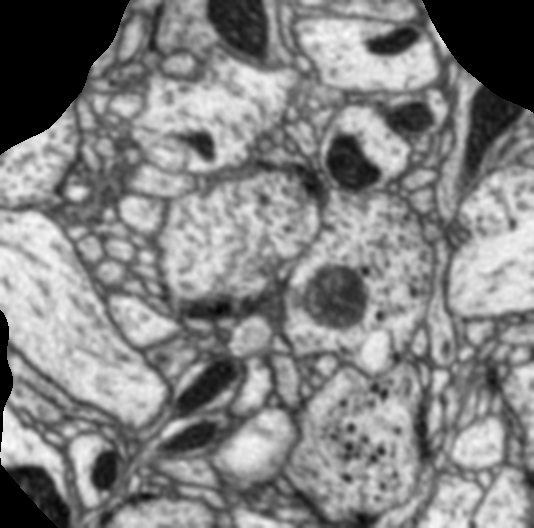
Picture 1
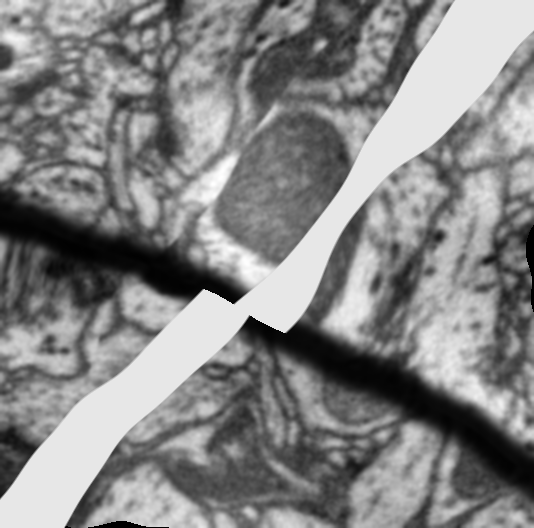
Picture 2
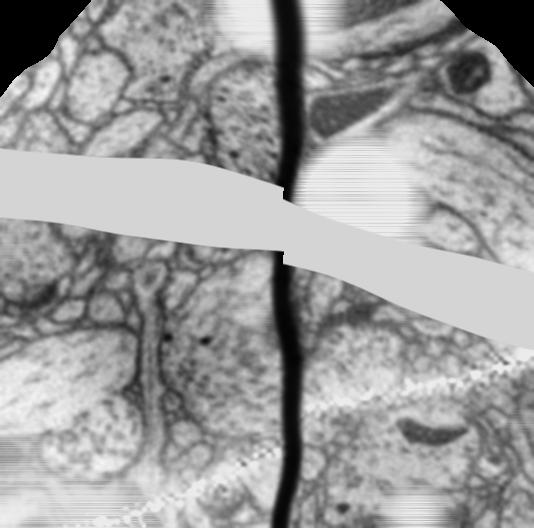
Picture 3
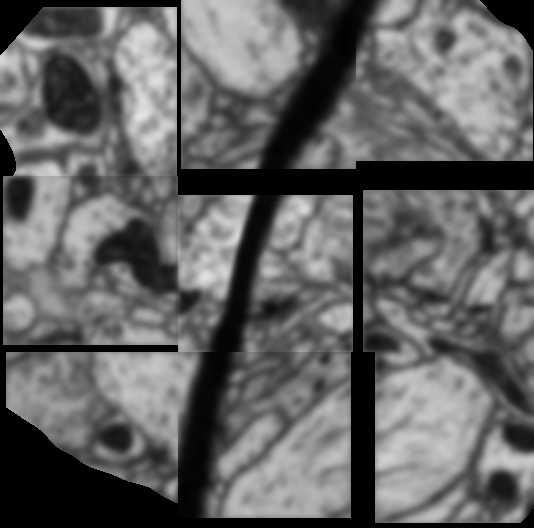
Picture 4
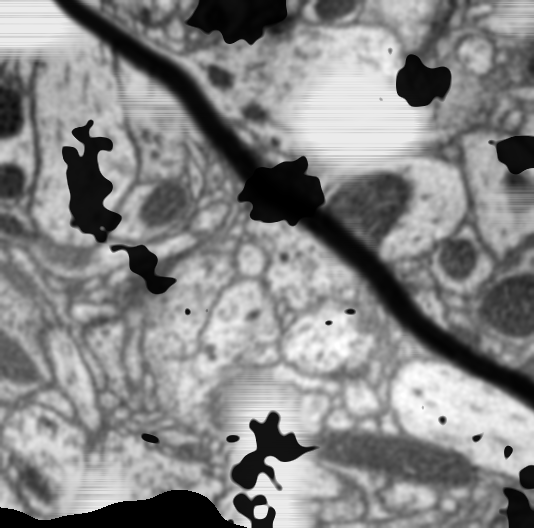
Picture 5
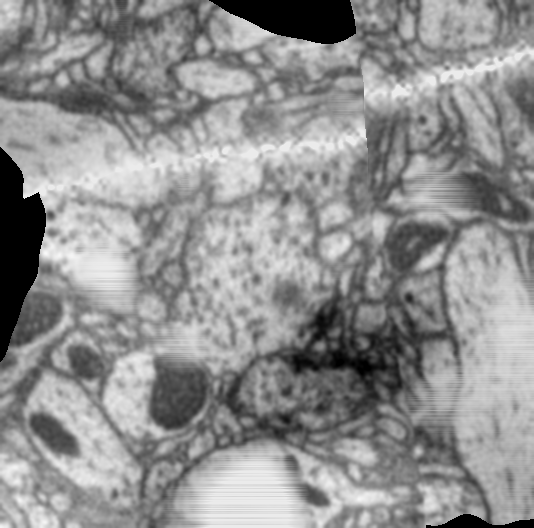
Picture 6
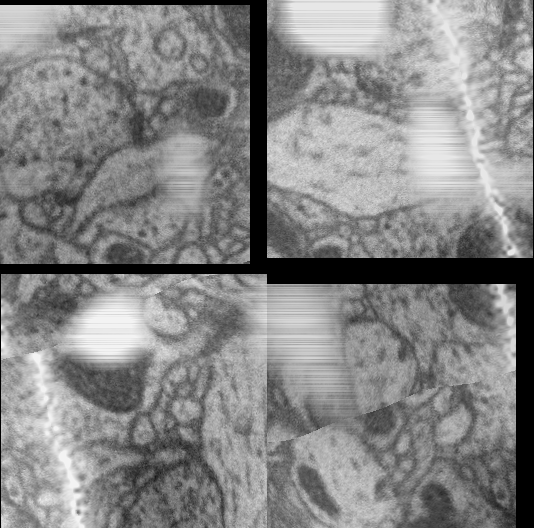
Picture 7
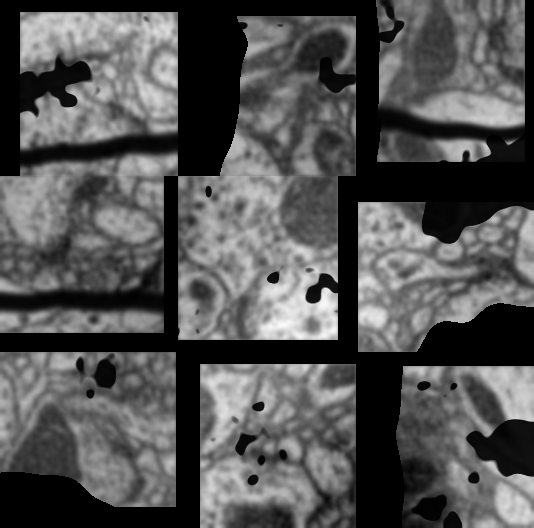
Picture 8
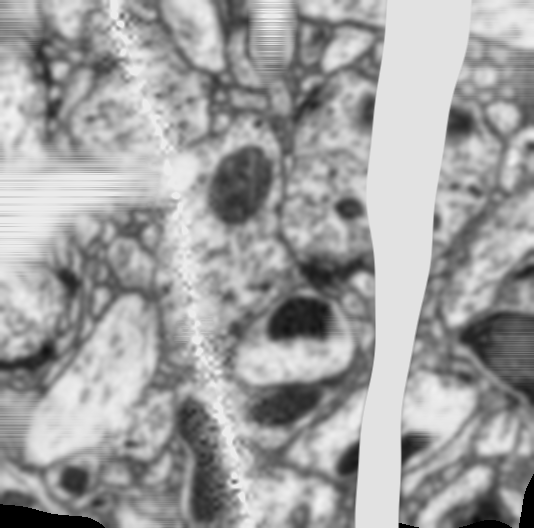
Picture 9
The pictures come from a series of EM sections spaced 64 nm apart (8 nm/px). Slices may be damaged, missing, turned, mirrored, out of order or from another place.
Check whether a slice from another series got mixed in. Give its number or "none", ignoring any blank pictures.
2

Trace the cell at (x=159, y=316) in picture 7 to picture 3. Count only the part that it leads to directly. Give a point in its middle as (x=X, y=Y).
(x=442, y=227)

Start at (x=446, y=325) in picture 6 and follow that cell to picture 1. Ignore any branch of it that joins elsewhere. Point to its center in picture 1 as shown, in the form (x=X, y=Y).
(x=170, y=358)

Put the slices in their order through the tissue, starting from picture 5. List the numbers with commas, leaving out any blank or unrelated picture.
5, 4, 6, 3, 1, 9, 8, 7

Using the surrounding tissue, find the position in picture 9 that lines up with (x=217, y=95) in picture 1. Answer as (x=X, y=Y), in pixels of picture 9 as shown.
(x=501, y=267)

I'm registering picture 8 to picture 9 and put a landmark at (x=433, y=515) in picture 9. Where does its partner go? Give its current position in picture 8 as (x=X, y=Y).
(x=423, y=445)

